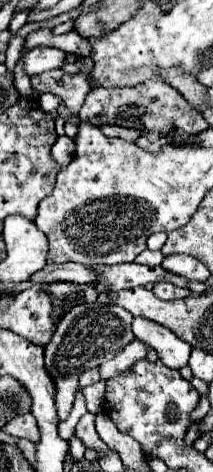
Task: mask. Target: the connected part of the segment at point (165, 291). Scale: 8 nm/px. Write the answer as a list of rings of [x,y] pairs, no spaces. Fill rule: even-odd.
[[[157,282],[153,288],[153,294],[161,300],[175,300],[175,298],[185,298],[189,294],[189,288],[179,288],[169,282]]]

